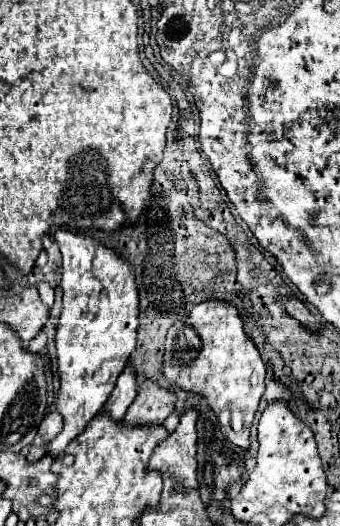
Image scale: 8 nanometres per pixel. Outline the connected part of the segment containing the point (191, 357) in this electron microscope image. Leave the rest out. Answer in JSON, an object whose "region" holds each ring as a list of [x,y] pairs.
{"region":[[[201,302],[183,322],[171,326],[165,342],[163,378],[171,386],[207,398],[207,406],[217,416],[223,436],[243,450],[249,448],[249,430],[265,392],[265,364],[245,336],[243,320],[233,304]]]}

